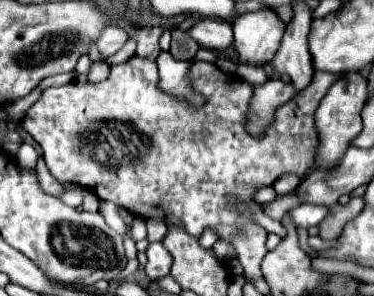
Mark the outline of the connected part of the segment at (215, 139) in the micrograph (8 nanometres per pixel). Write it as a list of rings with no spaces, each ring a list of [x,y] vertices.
[[[133,55],[129,61],[113,65],[105,81],[71,81],[61,87],[45,89],[41,99],[27,111],[21,127],[29,131],[41,145],[47,157],[47,167],[57,181],[77,181],[81,187],[93,191],[103,201],[125,207],[143,219],[159,219],[167,227],[181,225],[193,237],[199,237],[209,227],[219,235],[219,241],[233,245],[247,277],[261,277],[261,261],[267,253],[267,231],[239,213],[229,203],[229,199],[253,201],[257,189],[273,185],[273,181],[281,175],[295,173],[303,177],[315,165],[315,111],[329,87],[339,79],[339,73],[317,71],[313,83],[305,91],[297,93],[277,109],[275,123],[267,131],[265,139],[253,139],[245,131],[245,113],[249,97],[253,95],[253,87],[247,81],[239,79],[237,75],[229,75],[205,61],[195,61],[191,67],[191,79],[193,89],[207,99],[201,109],[189,109],[181,101],[161,93],[157,89],[155,59]]]

